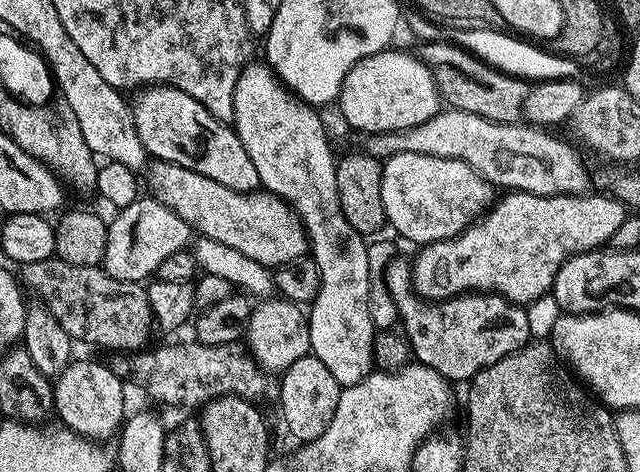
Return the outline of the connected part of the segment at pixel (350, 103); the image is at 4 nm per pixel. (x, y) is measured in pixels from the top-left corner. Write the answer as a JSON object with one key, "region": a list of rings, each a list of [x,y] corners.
{"region":[[[390,47],[381,53],[371,55],[355,65],[349,72],[339,98],[341,113],[345,121],[353,129],[361,133],[404,133],[416,125],[422,125],[437,116],[443,109],[441,90],[437,87],[437,79],[432,68],[428,69],[417,57],[409,53],[400,53],[397,47]]]}

